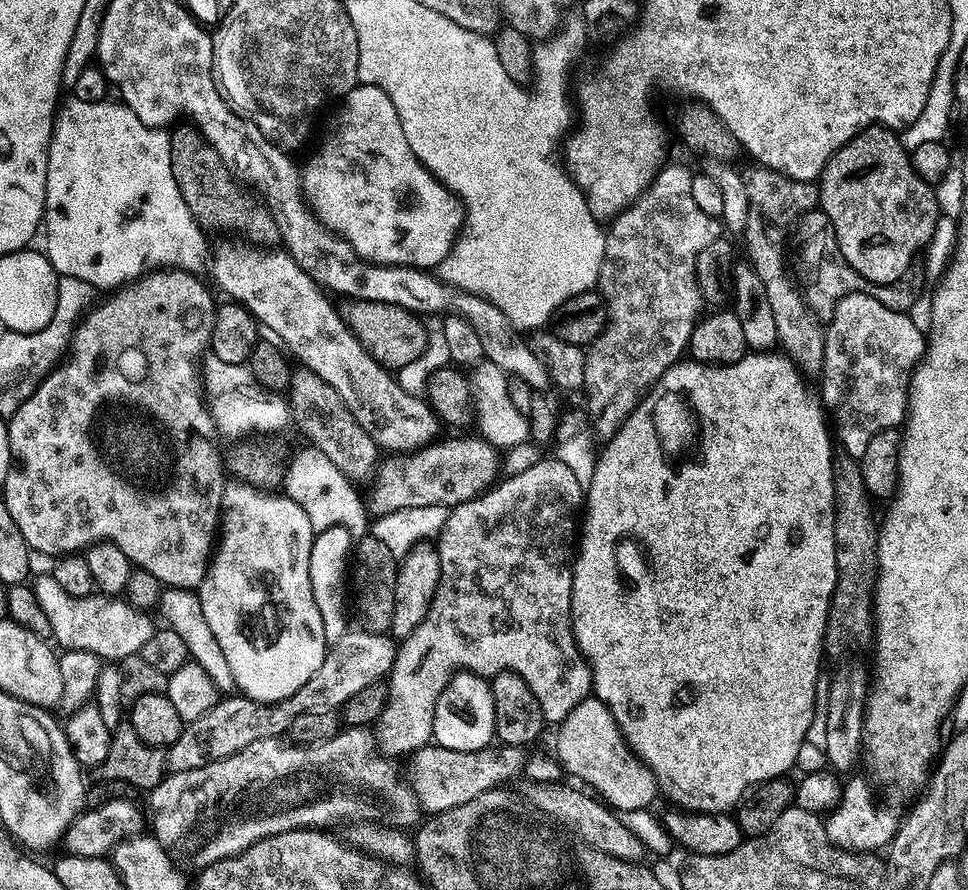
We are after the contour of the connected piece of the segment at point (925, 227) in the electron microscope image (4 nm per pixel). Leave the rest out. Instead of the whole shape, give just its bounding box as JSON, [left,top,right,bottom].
[818,124,942,286]

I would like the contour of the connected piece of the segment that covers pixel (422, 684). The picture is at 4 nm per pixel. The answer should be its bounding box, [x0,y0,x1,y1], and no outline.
[378,458,593,758]

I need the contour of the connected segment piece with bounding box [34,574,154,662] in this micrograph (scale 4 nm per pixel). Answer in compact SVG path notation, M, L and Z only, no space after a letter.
M44 574L34 583L34 595L38 606L42 608L46 614L47 621L50 622L50 630L52 631L51 639L57 645L61 644L61 649L73 652L74 650L86 650L90 654L99 656L104 662L119 662L128 656L135 656L142 650L142 646L146 646L146 642L150 642L154 631L154 623L147 617L147 613L133 608L124 598L113 598L103 594L93 594L91 596L83 596L82 598L74 598L68 596L66 590L62 590L62 586L58 586L58 582L54 582L54 578L50 574Z

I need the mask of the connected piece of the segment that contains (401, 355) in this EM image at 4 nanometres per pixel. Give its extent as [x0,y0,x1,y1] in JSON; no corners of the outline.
[346,300,429,370]

